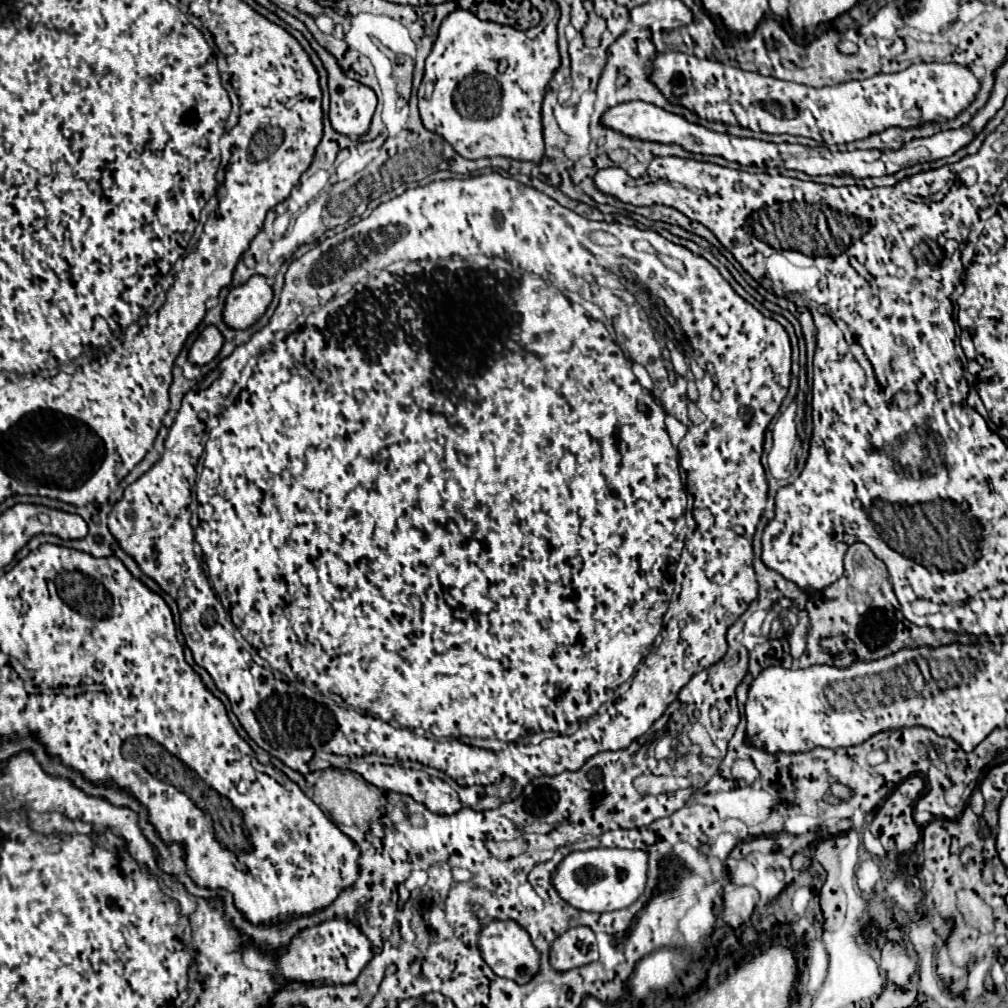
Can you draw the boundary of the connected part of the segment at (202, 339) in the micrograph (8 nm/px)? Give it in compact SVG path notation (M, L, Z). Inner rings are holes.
M208 325L200 333L200 337L196 339L196 343L192 345L192 349L190 349L190 361L196 363L198 367L206 365L206 363L210 363L220 353L222 345L224 345L224 337L218 331L218 327Z

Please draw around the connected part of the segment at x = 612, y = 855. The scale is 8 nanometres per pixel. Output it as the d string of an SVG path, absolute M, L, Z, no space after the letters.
M588 849L568 853L552 873L552 885L558 895L576 909L582 911L616 911L632 905L646 885L646 853L630 849Z

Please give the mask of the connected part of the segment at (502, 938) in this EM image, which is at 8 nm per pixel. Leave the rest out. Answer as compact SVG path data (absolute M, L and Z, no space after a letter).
M492 919L486 925L482 925L482 929L478 933L478 949L480 949L482 959L488 963L488 967L498 977L506 977L506 979L512 979L516 983L528 983L534 977L534 973L538 971L538 959L540 959L540 955L534 949L528 931L522 929L512 919L508 919L508 921Z

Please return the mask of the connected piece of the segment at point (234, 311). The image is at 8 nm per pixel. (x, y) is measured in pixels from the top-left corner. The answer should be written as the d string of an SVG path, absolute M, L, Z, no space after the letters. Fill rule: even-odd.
M252 275L244 285L230 289L224 307L224 321L234 329L246 329L264 315L272 297L274 293L266 277Z

